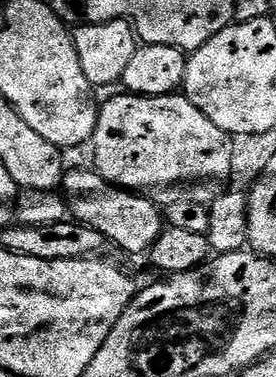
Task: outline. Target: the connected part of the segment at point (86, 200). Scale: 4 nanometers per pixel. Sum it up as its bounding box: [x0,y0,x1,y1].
[63,168,163,255]

